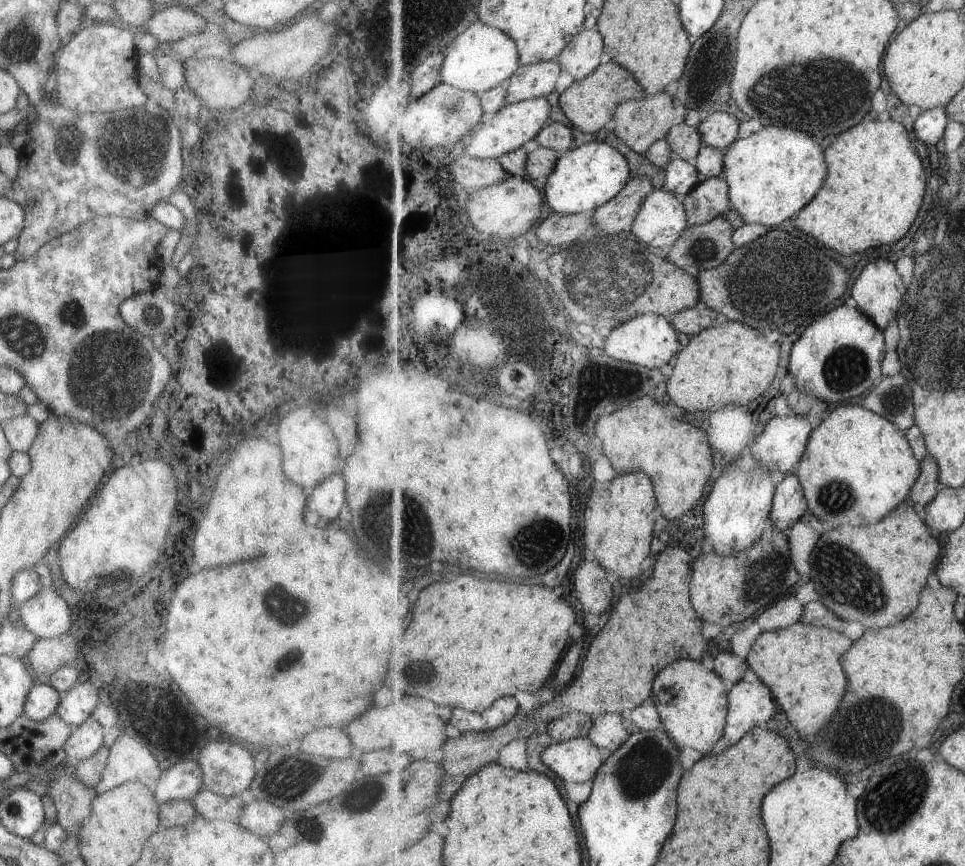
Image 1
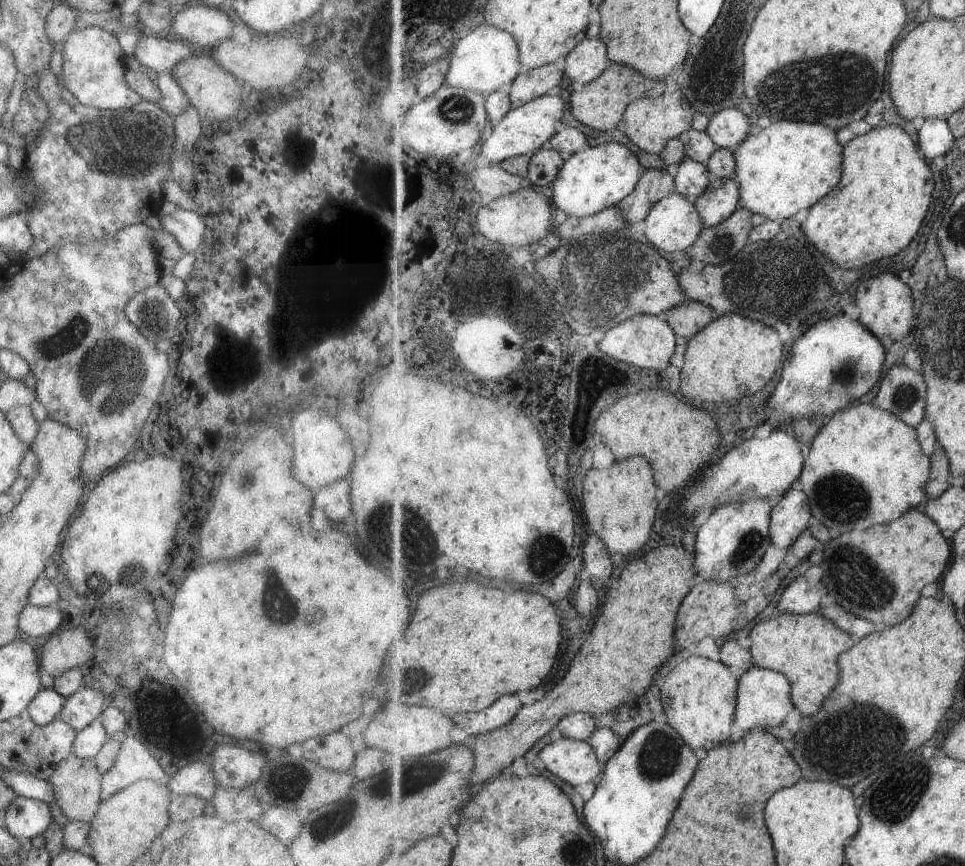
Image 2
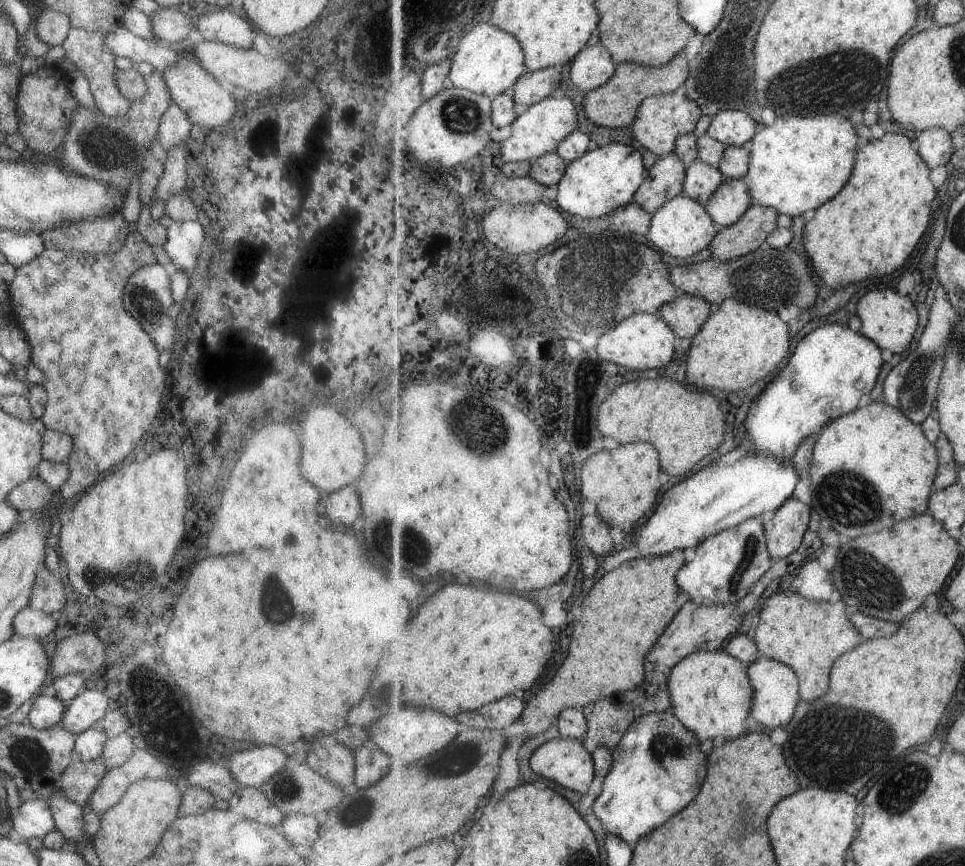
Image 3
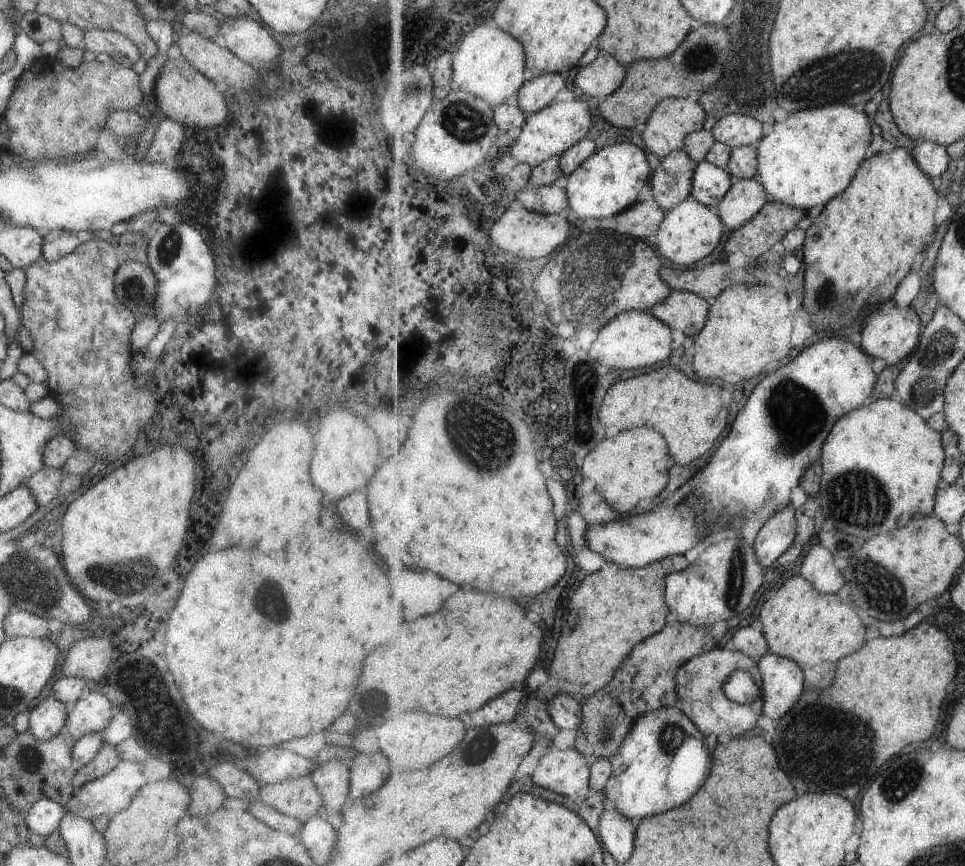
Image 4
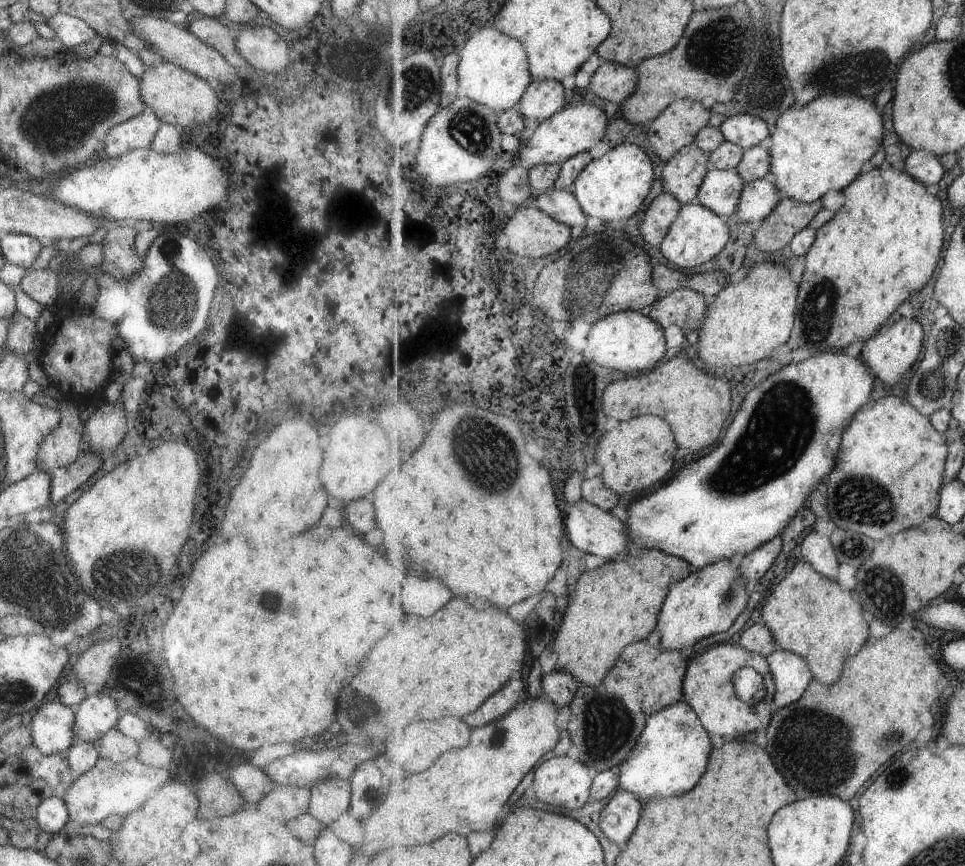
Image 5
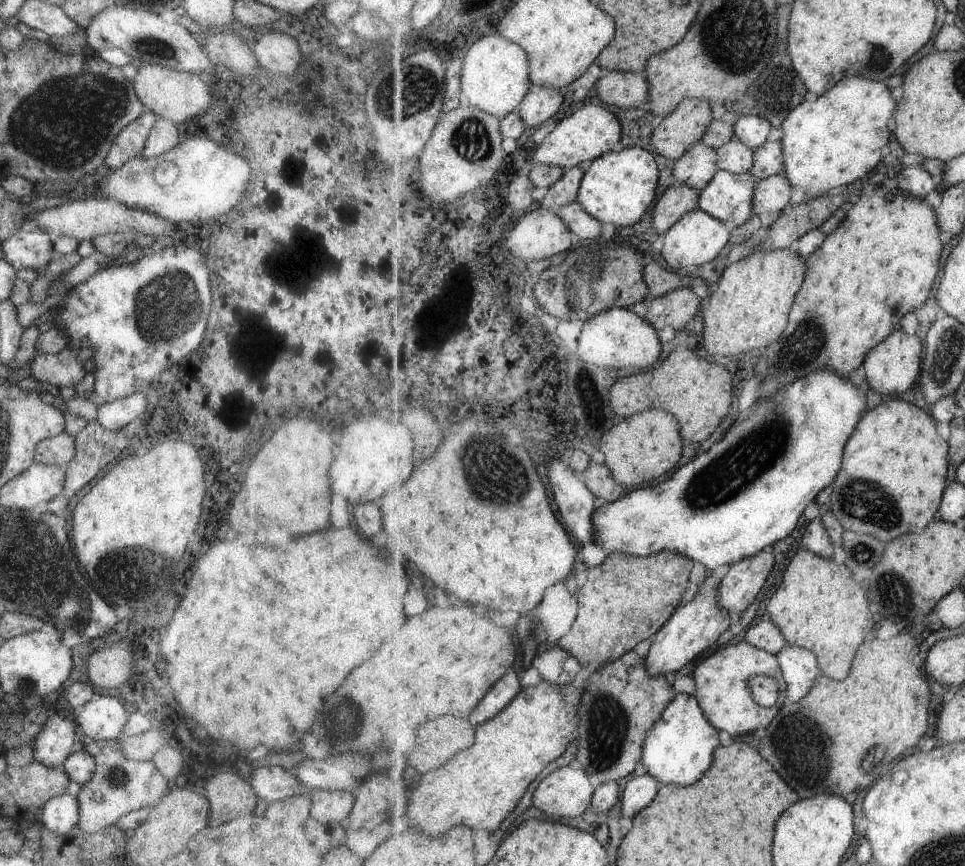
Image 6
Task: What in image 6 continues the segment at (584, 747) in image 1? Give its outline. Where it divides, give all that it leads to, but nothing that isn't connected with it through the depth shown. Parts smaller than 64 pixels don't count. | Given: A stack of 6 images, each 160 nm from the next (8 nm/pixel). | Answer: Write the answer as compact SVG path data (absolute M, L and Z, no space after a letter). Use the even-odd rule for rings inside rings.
M567 765L557 768L539 783L533 807L547 815L577 818L592 806L597 782L582 769Z

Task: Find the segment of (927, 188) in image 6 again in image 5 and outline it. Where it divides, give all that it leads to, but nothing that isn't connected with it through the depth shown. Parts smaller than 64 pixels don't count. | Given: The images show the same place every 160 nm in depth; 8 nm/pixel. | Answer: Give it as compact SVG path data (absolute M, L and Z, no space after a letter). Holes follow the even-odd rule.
M916 149L907 156L903 170L914 179L920 180L926 187L939 184L946 171L940 157L923 149Z

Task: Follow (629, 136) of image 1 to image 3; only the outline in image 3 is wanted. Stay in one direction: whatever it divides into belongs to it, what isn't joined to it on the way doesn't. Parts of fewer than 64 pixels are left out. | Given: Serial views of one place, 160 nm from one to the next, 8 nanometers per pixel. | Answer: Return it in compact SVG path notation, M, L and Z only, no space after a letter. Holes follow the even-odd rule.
M675 93L655 95L644 100L631 129L635 138L658 157L669 156L675 151L688 168L699 159L699 137L694 132L702 116L699 104L688 96Z

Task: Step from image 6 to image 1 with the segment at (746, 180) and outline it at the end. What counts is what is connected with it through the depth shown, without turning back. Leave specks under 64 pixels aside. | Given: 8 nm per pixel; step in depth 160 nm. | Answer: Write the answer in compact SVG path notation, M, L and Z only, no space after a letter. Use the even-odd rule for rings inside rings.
M674 156L673 160L666 166L666 179L664 188L672 192L682 201L689 193L705 180L700 170L688 160Z

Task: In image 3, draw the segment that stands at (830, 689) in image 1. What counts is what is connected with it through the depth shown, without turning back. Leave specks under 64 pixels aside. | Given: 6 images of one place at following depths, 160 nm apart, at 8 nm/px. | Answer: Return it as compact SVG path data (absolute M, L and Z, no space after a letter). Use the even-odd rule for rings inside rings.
M791 588L773 593L764 602L759 618L758 626L752 633L759 650L763 656L781 661L783 664L788 664L796 670L800 676L800 695L806 701L817 701L829 692L829 680L831 680L829 676L831 676L832 668L837 658L843 656L845 652L857 648L865 640L857 632L857 628L853 626L849 614L847 614L845 602L831 604L831 602L809 600Z

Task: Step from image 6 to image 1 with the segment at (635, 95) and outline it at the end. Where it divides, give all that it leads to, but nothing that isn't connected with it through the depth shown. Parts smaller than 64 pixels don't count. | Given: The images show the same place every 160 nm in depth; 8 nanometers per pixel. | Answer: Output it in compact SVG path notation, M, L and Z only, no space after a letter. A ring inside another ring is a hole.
M597 27L583 28L556 60L575 81L582 81L606 61L605 48L604 36Z

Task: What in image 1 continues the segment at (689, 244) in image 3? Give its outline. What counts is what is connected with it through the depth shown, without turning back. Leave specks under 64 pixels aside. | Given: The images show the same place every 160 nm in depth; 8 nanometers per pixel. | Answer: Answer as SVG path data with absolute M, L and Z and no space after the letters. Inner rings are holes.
M663 188L645 199L631 232L649 246L670 250L691 227L684 202Z

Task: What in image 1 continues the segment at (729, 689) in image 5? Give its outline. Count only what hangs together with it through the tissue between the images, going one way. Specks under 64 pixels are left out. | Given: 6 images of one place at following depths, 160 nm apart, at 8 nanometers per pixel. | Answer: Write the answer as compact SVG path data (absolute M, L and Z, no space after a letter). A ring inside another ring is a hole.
M721 650L713 660L713 668L707 668L701 661L681 659L665 667L654 682L654 702L660 710L665 730L676 745L693 748L701 756L709 755L715 744L725 734L730 700L729 689L751 676L747 659L734 652Z

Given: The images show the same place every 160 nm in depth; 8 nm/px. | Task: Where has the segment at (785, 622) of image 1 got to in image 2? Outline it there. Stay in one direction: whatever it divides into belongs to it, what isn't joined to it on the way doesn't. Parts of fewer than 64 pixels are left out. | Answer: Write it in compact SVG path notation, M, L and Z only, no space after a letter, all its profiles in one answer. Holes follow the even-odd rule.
M804 575L797 577L782 592L776 612L806 615L821 609L821 600L827 596L827 588L821 580L811 584Z

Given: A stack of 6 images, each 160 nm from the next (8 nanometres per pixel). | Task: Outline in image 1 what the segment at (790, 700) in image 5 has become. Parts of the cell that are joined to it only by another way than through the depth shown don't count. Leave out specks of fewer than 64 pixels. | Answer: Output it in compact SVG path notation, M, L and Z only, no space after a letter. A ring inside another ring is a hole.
M752 675L734 684L729 689L728 699L730 709L724 734L728 747L737 744L763 722L773 720L783 710L772 688Z

